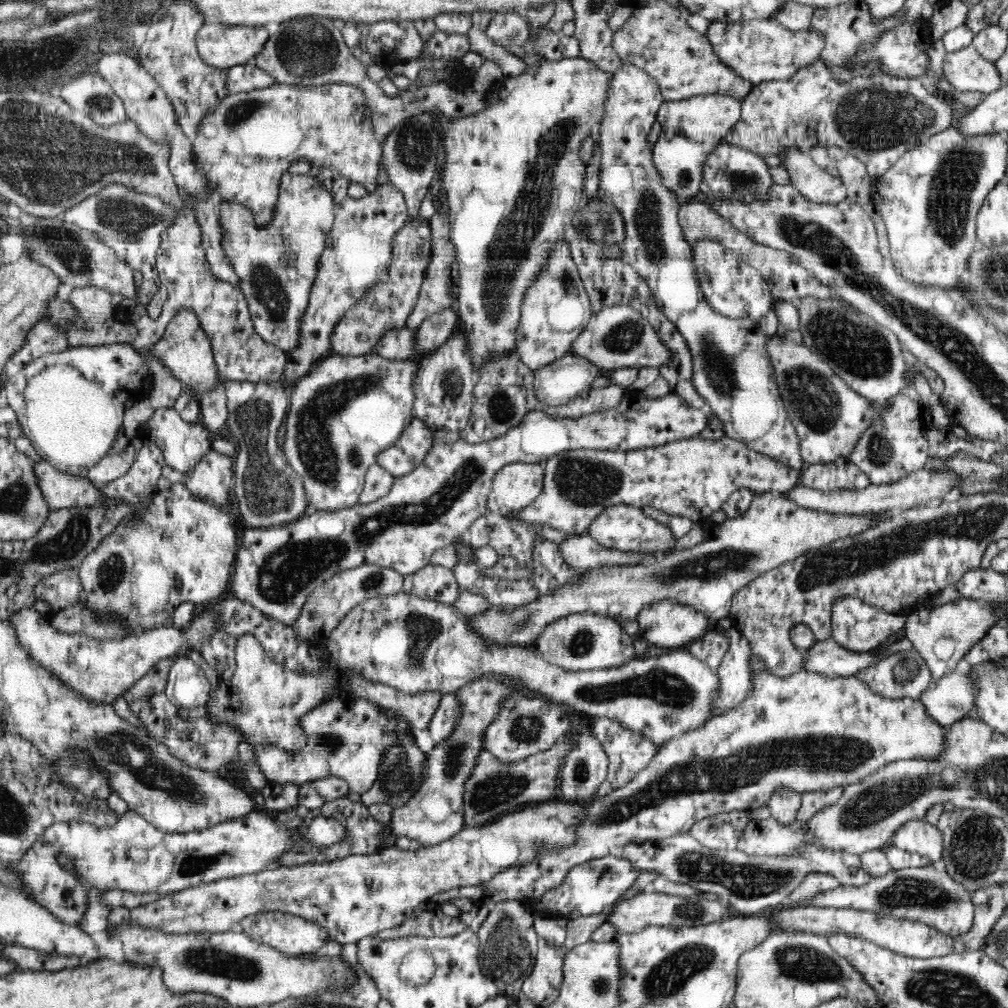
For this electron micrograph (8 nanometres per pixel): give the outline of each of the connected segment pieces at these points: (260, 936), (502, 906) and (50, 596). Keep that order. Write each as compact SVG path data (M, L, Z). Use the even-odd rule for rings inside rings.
M280 911L254 913L245 916L242 920L239 920L239 923L246 936L249 936L254 942L275 948L284 956L312 954L318 948L322 948L329 940L328 933L316 922Z
M525 900L498 902L490 906L490 912L477 932L482 973L497 984L502 995L518 995L524 980L532 972L534 958L537 956L538 938L533 927L535 917Z
M68 569L46 577L36 584L36 595L46 599L50 605L66 608L83 600L82 583L78 569Z

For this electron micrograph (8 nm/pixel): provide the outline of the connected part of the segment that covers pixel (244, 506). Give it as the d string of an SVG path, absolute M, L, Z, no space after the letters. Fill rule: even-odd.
M284 381L274 383L234 382L244 388L228 388L228 421L230 434L238 442L236 462L234 462L234 482L236 500L238 500L238 516L241 528L269 529L289 525L303 514L310 512L306 491L302 479L286 460L284 451L278 444L278 432L282 422L287 418L290 406L289 388ZM256 400L256 402L244 402Z

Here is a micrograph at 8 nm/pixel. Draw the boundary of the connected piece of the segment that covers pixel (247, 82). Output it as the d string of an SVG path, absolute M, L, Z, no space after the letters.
M251 62L225 70L225 88L230 93L250 92L272 83L275 78Z

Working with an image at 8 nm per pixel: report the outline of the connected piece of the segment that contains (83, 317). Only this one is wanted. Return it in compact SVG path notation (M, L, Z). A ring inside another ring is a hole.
M73 288L68 295L68 301L78 311L78 314L76 314L78 318L70 322L72 323L72 328L70 328L70 334L68 334L69 346L102 346L114 343L131 344L138 335L138 330L133 324L118 324L118 328L114 328L112 324L106 324L106 312L110 312L110 308L120 307L124 298L123 294L114 294L103 289Z

